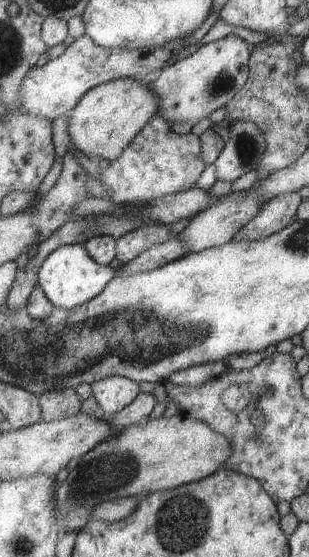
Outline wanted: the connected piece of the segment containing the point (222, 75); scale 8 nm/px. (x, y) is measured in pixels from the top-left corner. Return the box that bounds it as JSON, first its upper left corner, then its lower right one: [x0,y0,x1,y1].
[148,34,251,126]

